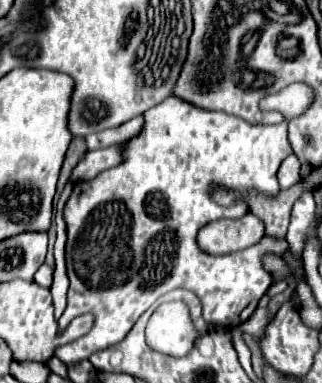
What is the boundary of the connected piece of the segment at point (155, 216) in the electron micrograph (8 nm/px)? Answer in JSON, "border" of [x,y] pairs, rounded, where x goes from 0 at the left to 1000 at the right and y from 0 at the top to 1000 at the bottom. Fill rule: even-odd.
{"border":[[[522,251],[491,277],[466,282],[447,308],[453,324],[441,345],[416,355],[391,381],[385,423],[360,439],[311,449],[298,465],[286,465],[286,475],[236,475],[199,538],[199,580],[211,590],[205,700],[217,726],[217,757],[211,799],[180,846],[186,856],[205,856],[248,820],[292,825],[292,851],[267,877],[180,909],[180,935],[199,950],[236,950],[261,935],[280,935],[286,919],[373,893],[422,846],[422,836],[503,768],[547,752],[590,757],[621,778],[634,836],[646,846],[689,851],[708,862],[733,856],[758,836],[764,809],[770,825],[789,815],[795,778],[820,773],[820,762],[845,742],[839,715],[814,700],[807,668],[820,658],[888,658],[894,648],[888,627],[820,616],[801,637],[745,658],[652,668],[627,658],[609,637],[615,601],[646,580],[665,580],[677,569],[733,569],[776,548],[758,522],[739,522],[720,538],[683,538],[652,512],[652,496],[665,486],[689,486],[733,501],[795,496],[832,512],[857,512],[870,501],[857,449],[870,428],[907,402],[888,319],[863,329],[770,324],[752,308],[708,303],[696,292],[609,282],[547,251]]]}

